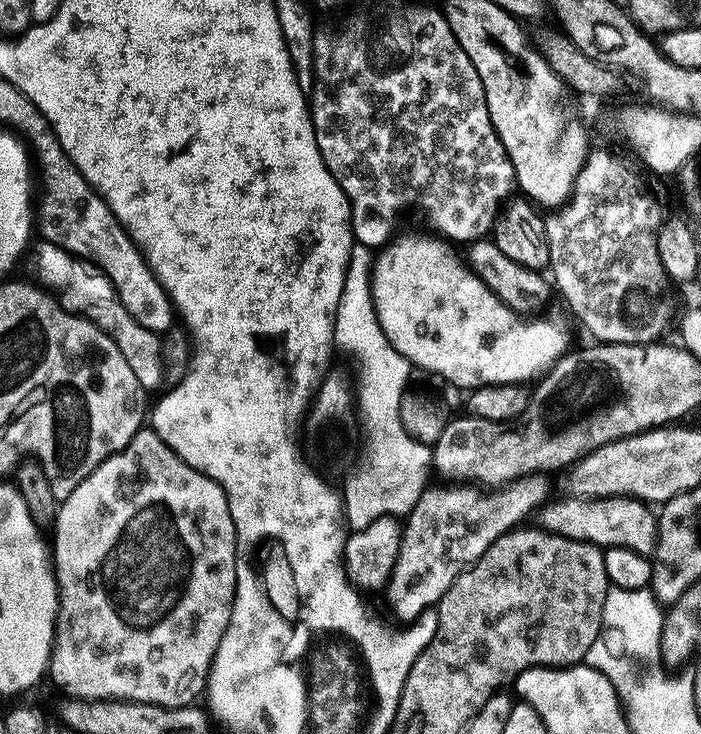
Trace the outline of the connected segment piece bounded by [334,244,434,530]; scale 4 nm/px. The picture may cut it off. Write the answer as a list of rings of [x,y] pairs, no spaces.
[[[356,244],[346,270],[342,298],[334,322],[335,347],[340,348],[356,363],[354,380],[354,408],[358,413],[358,428],[364,431],[364,449],[356,460],[356,469],[344,480],[342,499],[344,518],[349,529],[370,526],[383,516],[407,517],[424,489],[429,487],[428,471],[433,471],[432,448],[416,441],[403,429],[399,420],[400,399],[408,384],[408,359],[382,334],[372,301],[373,253],[365,244]]]

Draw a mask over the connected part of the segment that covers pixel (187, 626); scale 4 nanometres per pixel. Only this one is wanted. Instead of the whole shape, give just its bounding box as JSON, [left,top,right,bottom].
[47,427,236,708]

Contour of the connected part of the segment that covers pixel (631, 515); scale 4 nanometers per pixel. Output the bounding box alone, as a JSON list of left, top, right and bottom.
[534,494,657,557]

